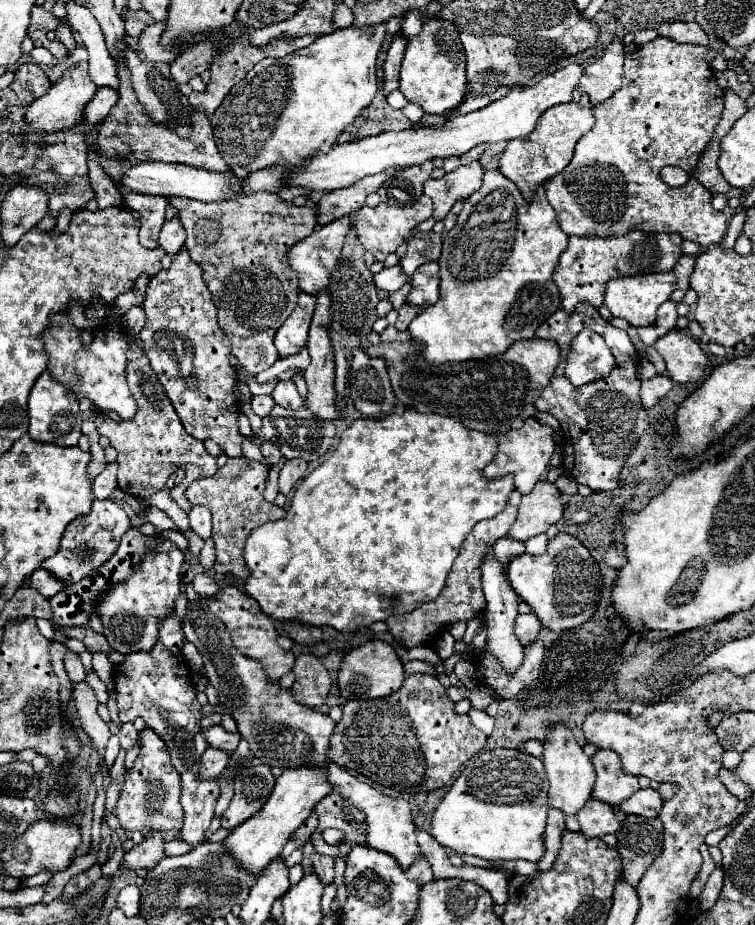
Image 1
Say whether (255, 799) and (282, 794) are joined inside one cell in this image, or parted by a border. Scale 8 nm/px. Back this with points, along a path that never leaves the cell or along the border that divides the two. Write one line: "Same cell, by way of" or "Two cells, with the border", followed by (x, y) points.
Two cells, with the border (241, 823), (251, 819), (267, 803), (267, 799), (269, 799), (273, 792), (276, 779)

